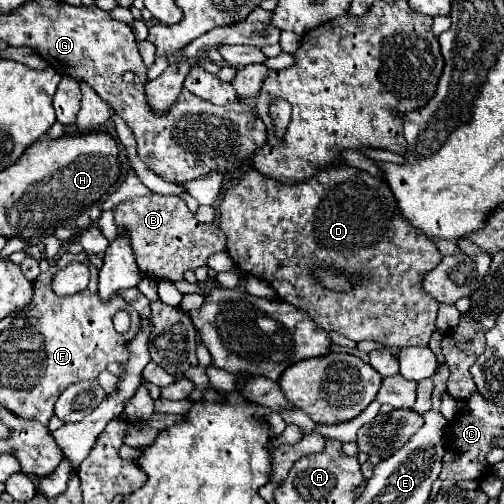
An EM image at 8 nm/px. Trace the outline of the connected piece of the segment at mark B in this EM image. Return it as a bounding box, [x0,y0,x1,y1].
[112,194,226,282]

